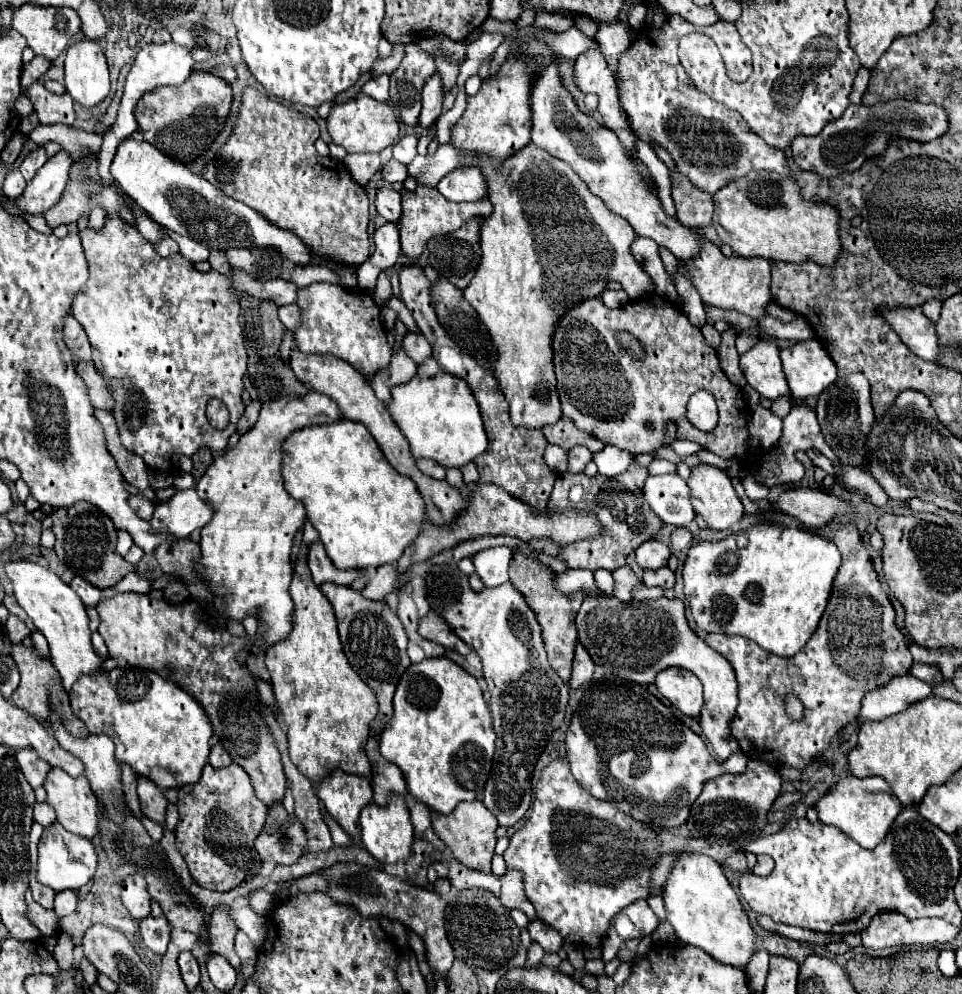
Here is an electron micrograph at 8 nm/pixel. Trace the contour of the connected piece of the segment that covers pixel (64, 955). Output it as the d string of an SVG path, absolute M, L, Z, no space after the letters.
M58 934L58 944L54 948L54 958L60 966L62 972L72 972L74 970L74 956L72 956L74 944L66 934Z

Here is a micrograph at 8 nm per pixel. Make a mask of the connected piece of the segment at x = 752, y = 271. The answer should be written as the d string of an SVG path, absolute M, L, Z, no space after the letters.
M706 242L700 256L684 266L680 264L680 268L690 272L690 280L706 304L726 310L736 310L754 320L762 320L768 314L766 308L772 302L770 294L772 264L766 262L764 258L738 258L738 256L726 258L718 246Z

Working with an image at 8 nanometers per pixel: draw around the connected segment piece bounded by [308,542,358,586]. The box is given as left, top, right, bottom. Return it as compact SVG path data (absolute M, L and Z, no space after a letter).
M322 542L310 544L310 548L308 548L308 568L312 572L312 580L314 580L316 586L320 586L324 582L334 582L334 584L348 586L354 578L358 578L358 570L338 570L330 562Z

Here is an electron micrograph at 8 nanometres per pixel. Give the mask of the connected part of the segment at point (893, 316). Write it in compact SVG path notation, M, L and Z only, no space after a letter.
M908 308L908 310L882 310L882 316L886 322L898 332L902 342L914 350L916 356L922 360L938 362L940 346L938 336L934 330L934 322L930 322L920 308Z

